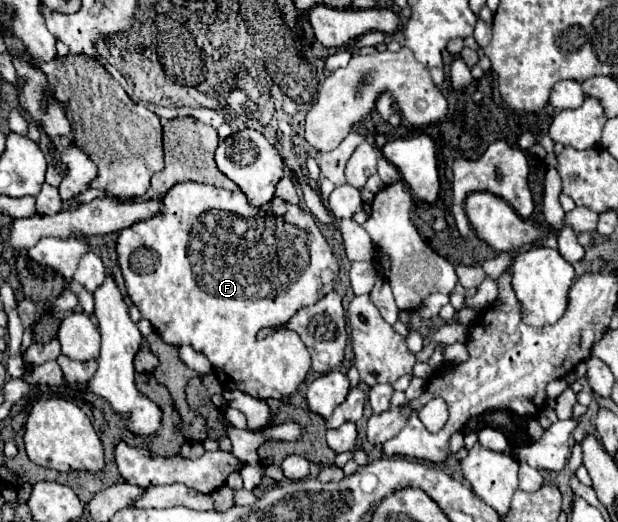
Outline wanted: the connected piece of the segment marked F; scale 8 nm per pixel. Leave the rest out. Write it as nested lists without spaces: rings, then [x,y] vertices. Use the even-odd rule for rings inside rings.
[[[188,180],[174,184],[162,196],[162,206],[156,216],[118,232],[116,256],[126,292],[140,310],[141,317],[152,324],[167,344],[189,345],[202,352],[228,390],[242,390],[262,400],[280,400],[290,396],[306,378],[310,354],[296,332],[282,330],[268,338],[258,338],[258,332],[288,322],[296,310],[318,302],[334,290],[338,262],[310,212],[280,198],[254,208],[240,190],[228,192]],[[204,320],[212,324],[214,336],[210,340],[208,334],[204,340]]]

